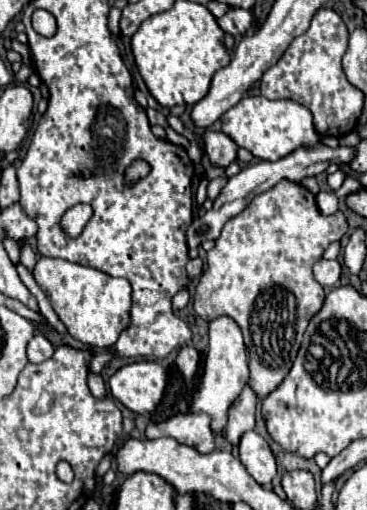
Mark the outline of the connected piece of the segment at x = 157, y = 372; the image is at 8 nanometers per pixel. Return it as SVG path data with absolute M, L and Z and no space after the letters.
M135 361L117 369L109 387L129 411L151 413L165 391L165 369L157 361Z

